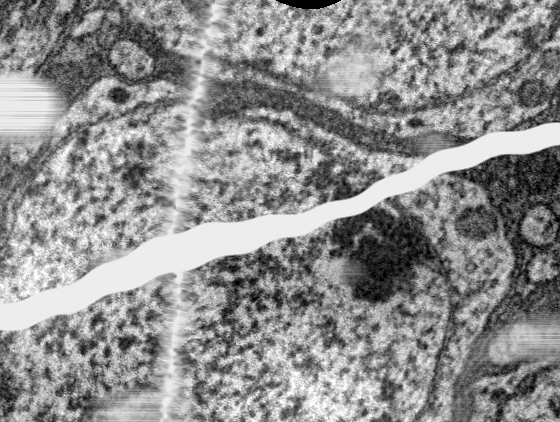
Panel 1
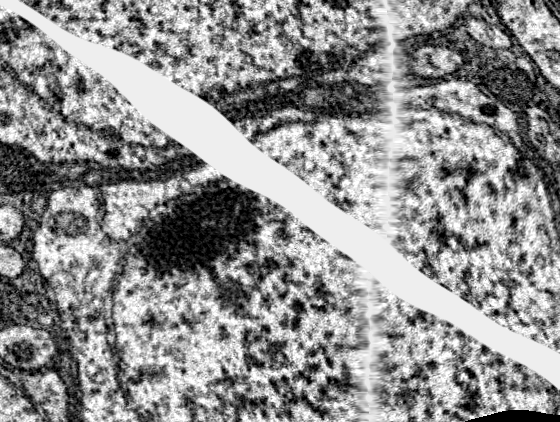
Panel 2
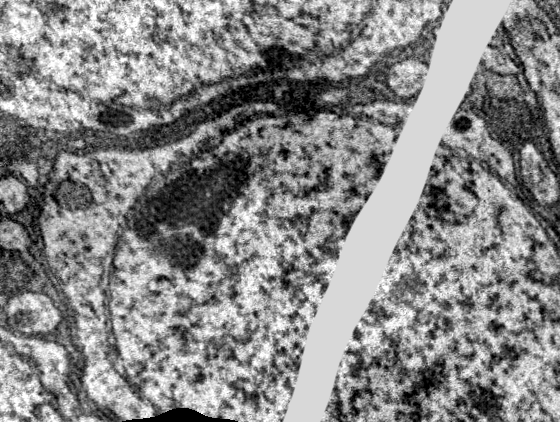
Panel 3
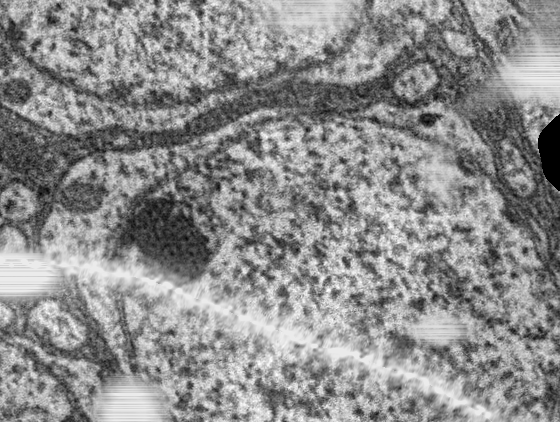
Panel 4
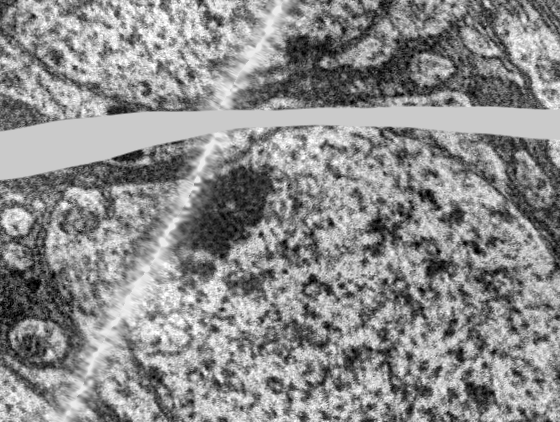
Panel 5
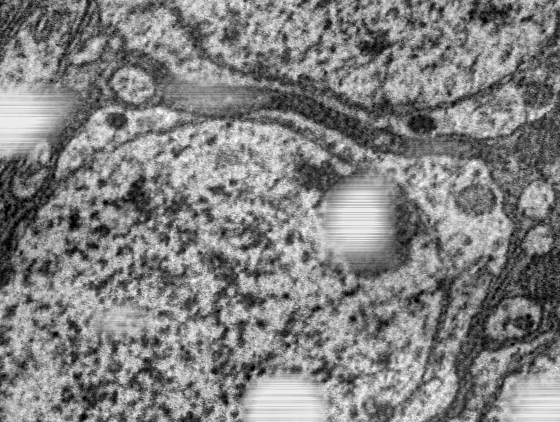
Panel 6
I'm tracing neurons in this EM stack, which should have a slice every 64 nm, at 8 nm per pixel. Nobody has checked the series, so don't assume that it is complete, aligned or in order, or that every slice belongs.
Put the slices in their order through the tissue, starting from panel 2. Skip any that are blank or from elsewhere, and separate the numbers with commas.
2, 5, 3, 6, 1, 4

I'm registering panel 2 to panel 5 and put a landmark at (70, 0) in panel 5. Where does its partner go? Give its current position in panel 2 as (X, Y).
(78, 16)

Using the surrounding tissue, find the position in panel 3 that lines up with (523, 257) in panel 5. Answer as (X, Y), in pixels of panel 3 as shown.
(532, 261)

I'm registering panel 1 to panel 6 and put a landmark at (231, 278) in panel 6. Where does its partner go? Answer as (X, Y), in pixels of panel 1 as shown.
(235, 304)

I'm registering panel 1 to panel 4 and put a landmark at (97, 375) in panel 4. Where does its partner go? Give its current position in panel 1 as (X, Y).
(472, 396)

